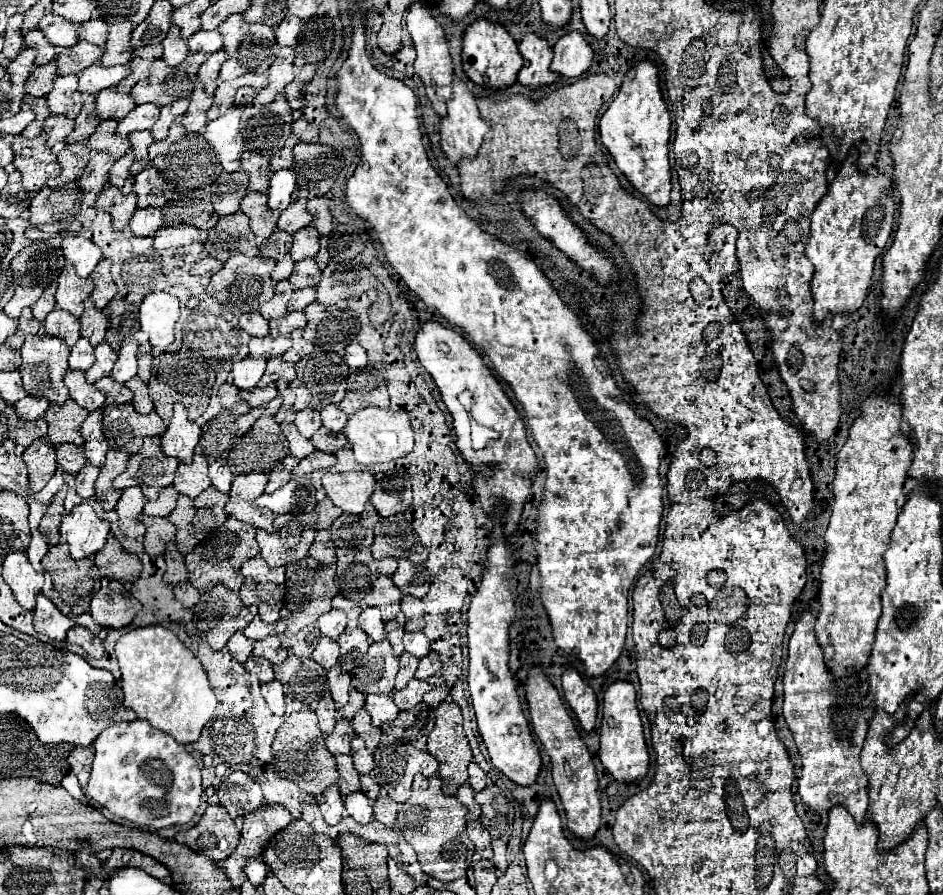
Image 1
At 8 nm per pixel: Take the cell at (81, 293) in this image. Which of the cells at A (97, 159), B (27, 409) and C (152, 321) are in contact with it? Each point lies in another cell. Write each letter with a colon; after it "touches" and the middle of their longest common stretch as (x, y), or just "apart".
A: apart
B: apart
C: apart

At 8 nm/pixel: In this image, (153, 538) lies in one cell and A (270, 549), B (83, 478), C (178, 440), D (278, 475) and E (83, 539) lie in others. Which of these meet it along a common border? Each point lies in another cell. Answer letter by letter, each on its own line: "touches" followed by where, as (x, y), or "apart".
A: apart
B: apart
C: apart
D: apart
E: apart

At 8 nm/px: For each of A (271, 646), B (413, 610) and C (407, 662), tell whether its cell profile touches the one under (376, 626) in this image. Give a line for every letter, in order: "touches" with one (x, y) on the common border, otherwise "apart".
A: apart
B: apart
C: apart

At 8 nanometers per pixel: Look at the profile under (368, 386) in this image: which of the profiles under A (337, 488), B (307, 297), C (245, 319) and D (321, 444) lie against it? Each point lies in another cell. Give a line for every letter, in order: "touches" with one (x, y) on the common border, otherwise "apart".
A: apart
B: apart
C: apart
D: apart

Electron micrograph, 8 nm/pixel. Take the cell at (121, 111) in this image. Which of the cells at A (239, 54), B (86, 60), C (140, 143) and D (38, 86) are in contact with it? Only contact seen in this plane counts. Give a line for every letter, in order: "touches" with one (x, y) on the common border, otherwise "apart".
A: apart
B: apart
C: apart
D: apart

